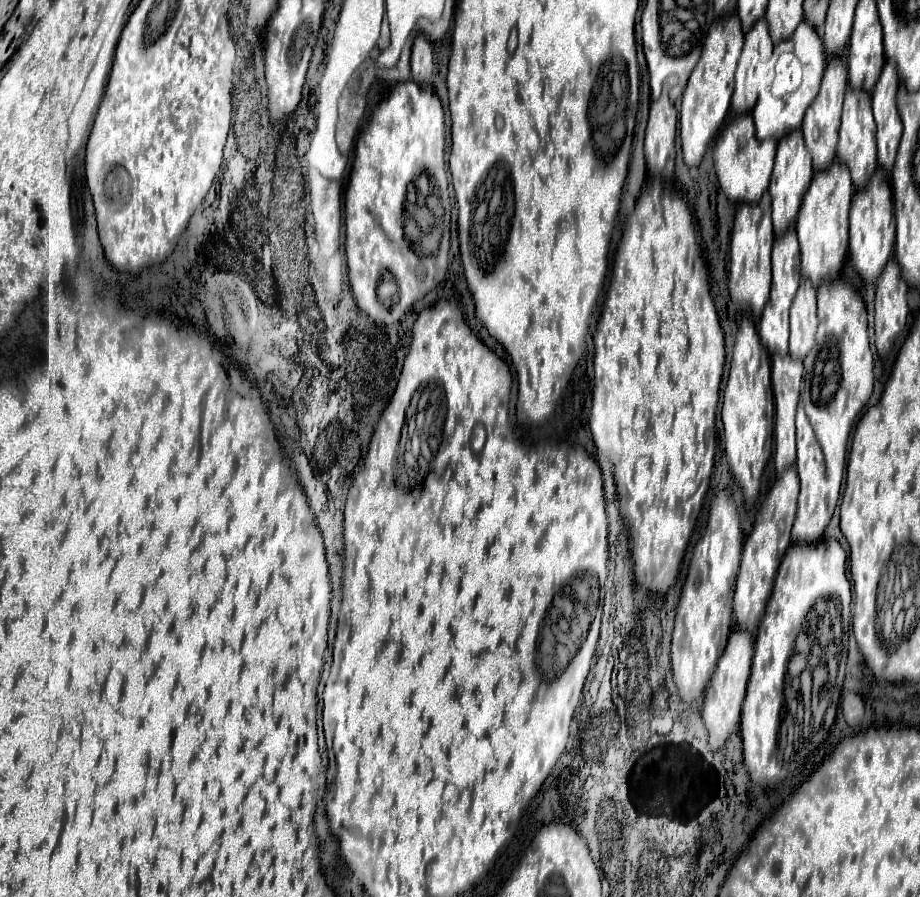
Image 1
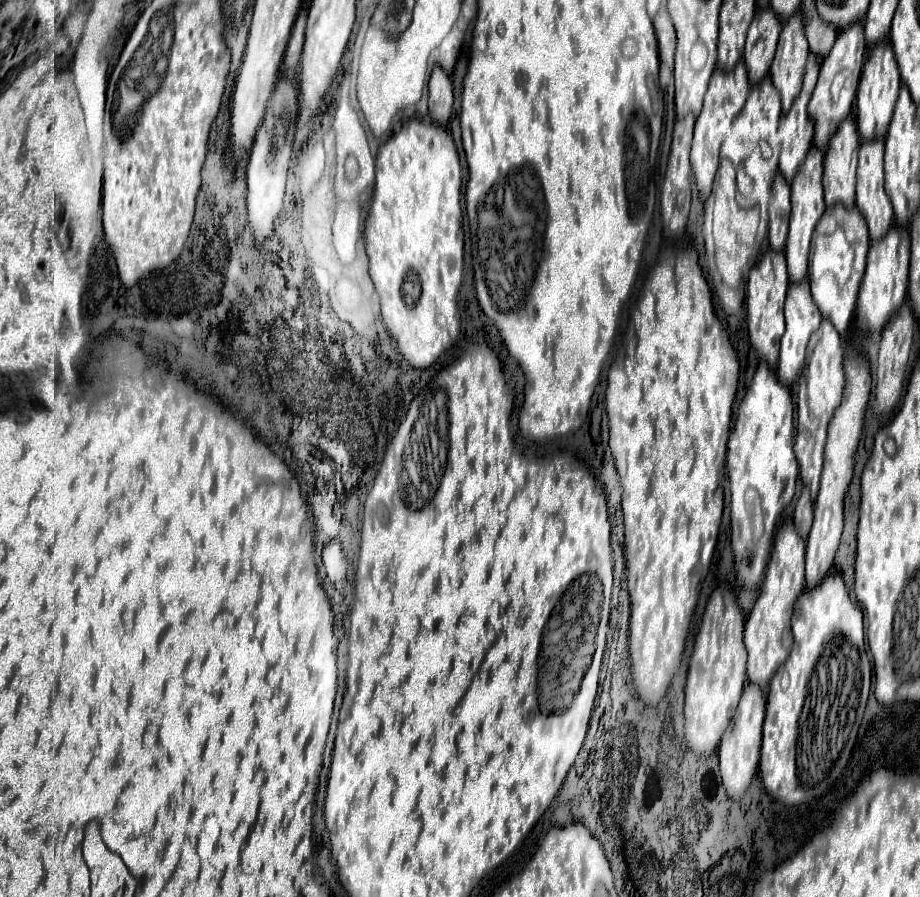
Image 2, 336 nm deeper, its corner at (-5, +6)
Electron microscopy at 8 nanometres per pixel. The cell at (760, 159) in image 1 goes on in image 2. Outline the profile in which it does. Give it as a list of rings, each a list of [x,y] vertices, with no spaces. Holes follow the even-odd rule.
[[[783,175],[775,177],[773,197],[769,201],[769,245],[773,251],[785,251],[791,215],[791,191]]]

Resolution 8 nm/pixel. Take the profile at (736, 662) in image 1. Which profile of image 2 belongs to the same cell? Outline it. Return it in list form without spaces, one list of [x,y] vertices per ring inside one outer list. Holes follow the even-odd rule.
[[[747,685],[737,709],[737,715],[731,721],[729,731],[725,731],[721,745],[719,745],[719,765],[721,765],[721,777],[725,791],[729,799],[739,801],[745,791],[749,789],[751,781],[757,775],[759,769],[759,757],[761,757],[761,737],[763,737],[763,719],[765,719],[765,695],[761,687]]]

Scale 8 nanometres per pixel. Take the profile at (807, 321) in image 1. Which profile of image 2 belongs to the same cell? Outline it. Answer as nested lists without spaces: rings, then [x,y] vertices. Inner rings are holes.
[[[823,319],[817,333],[813,333],[809,347],[807,347],[807,361],[801,375],[801,383],[805,385],[805,397],[799,397],[797,403],[797,435],[795,435],[795,455],[799,461],[799,475],[805,487],[811,491],[811,499],[817,499],[819,493],[819,479],[823,471],[823,451],[827,443],[827,427],[841,405],[843,389],[845,389],[845,371],[843,371],[843,339],[839,331]]]

